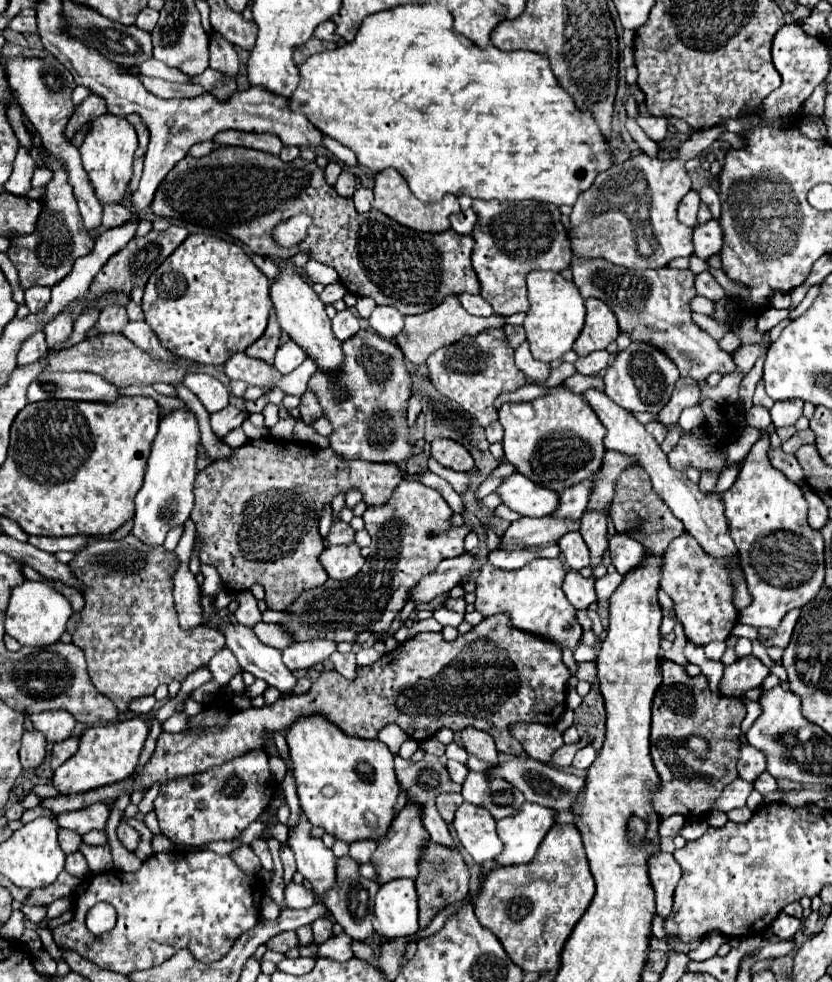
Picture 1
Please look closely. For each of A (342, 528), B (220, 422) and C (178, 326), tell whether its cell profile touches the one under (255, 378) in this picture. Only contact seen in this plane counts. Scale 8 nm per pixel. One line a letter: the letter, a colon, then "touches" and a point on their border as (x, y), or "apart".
A: apart
B: apart
C: touches (232, 352)

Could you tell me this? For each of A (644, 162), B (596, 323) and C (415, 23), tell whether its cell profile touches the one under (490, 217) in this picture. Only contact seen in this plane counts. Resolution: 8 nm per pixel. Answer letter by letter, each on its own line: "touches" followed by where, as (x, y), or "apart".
A: touches (570, 243)
B: apart
C: touches (517, 200)

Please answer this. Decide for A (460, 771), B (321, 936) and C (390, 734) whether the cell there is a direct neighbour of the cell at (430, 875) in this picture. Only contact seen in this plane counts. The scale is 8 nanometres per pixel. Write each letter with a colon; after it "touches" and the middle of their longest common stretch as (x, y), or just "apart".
A: apart
B: apart
C: apart

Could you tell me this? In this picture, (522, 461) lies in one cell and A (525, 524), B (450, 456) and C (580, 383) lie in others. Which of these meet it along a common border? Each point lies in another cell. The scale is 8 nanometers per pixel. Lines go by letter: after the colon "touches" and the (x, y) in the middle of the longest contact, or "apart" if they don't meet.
A: apart
B: apart
C: touches (569, 390)

